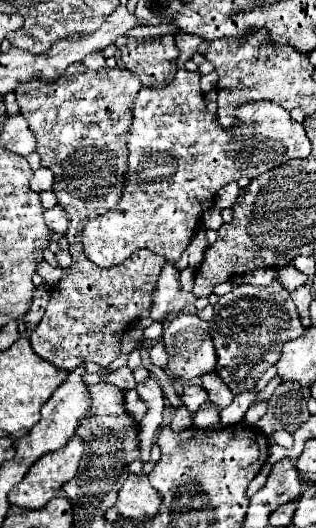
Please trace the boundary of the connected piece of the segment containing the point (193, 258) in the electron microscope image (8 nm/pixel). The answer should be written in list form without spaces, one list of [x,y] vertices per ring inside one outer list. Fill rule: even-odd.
[[[202,229],[202,231],[198,231],[196,233],[196,237],[192,239],[192,243],[188,245],[188,255],[190,255],[190,263],[188,263],[188,267],[190,269],[196,269],[202,261],[204,261],[204,251],[208,249],[208,239],[206,239],[206,231]]]

